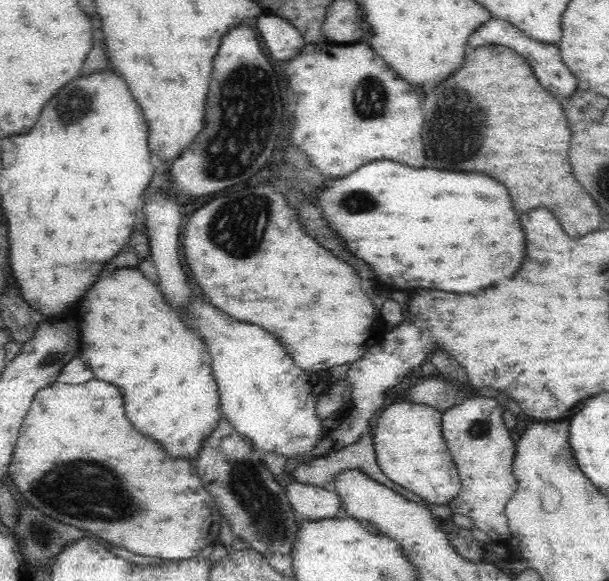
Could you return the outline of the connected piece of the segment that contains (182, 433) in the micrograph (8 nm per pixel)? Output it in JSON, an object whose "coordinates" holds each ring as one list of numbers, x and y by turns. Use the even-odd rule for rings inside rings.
{"coordinates":[[124,266,122,270,104,274,82,300,78,322,82,346,78,357,88,362,96,379,120,386,132,426,156,438,168,454,194,460,200,442,216,428,219,390,212,376,207,346,188,327,180,312,164,302,156,283,148,280,138,266]]}

